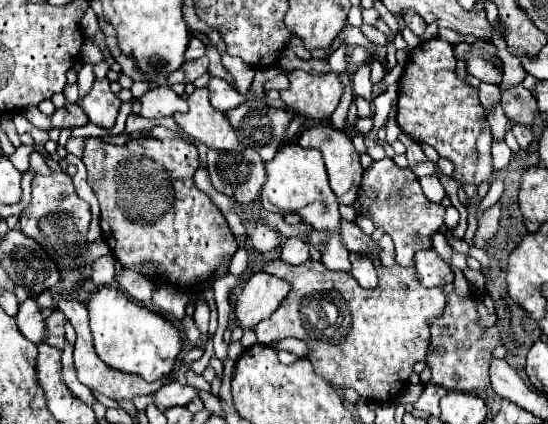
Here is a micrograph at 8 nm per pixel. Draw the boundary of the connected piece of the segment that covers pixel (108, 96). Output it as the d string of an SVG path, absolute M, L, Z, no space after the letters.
M95 80L93 90L83 102L83 110L89 114L91 122L101 128L113 128L117 112L119 112L119 98L109 90L109 80Z

